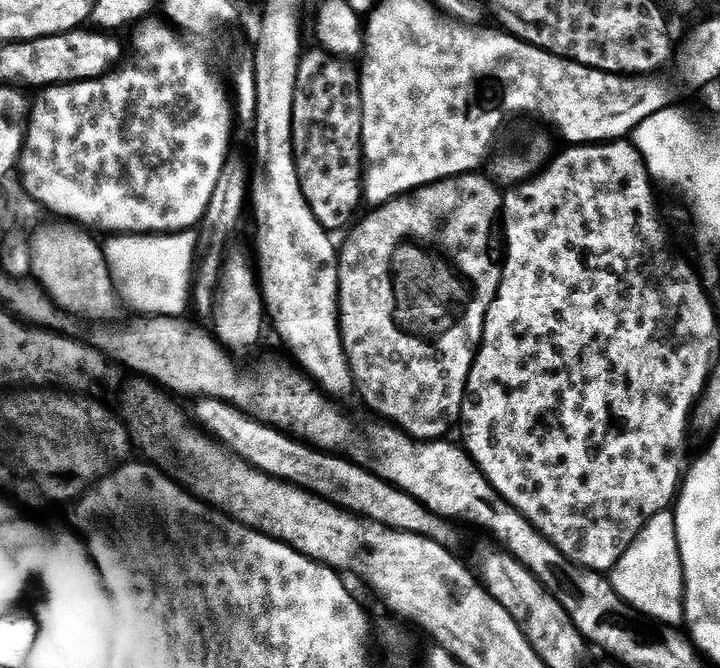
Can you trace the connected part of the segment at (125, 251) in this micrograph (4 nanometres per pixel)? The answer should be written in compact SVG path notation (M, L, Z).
M185 230L174 233L145 233L145 234L120 234L111 237L112 240L105 243L105 256L108 267L118 277L119 283L129 294L128 298L132 302L140 304L144 312L152 314L151 316L178 318L189 308L193 283L196 275L196 265L198 262L199 251L199 233L194 230Z

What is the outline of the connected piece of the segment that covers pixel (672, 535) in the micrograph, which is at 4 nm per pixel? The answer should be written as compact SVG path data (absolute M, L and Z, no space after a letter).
M673 511L654 516L635 546L615 565L610 581L630 608L636 608L664 626L683 623L684 566L681 563L680 544L676 541L676 517Z

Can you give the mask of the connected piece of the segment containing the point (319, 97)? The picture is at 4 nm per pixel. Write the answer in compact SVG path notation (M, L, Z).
M339 58L326 59L316 60L309 68L307 65L299 71L293 104L293 150L298 178L310 210L329 234L337 234L340 231L343 233L357 219L356 211L364 200L366 165L362 142L362 98L360 76L351 68L352 64Z

